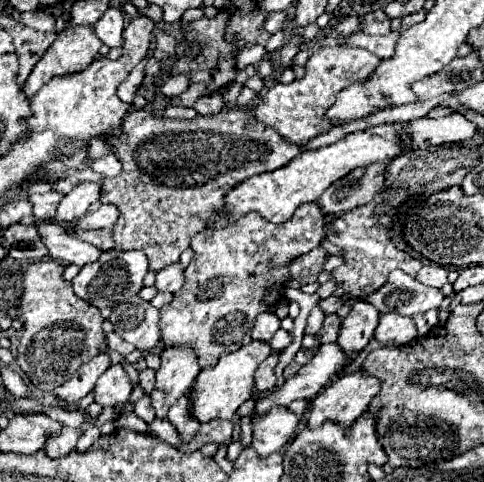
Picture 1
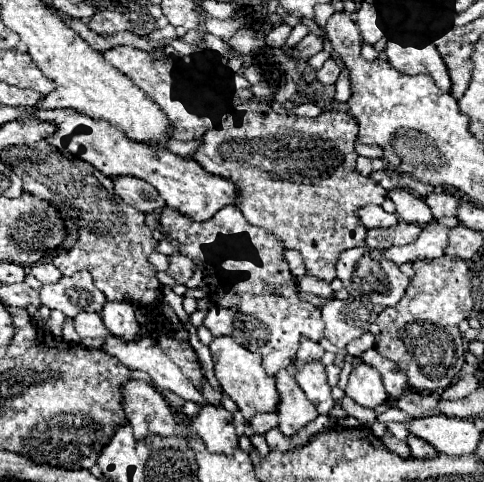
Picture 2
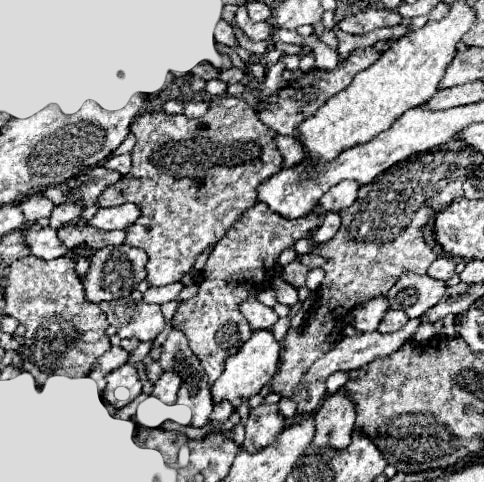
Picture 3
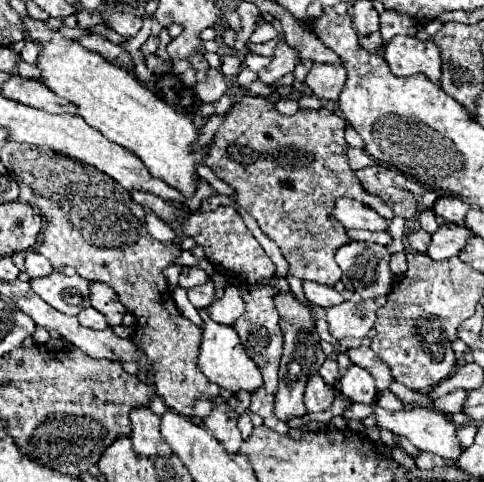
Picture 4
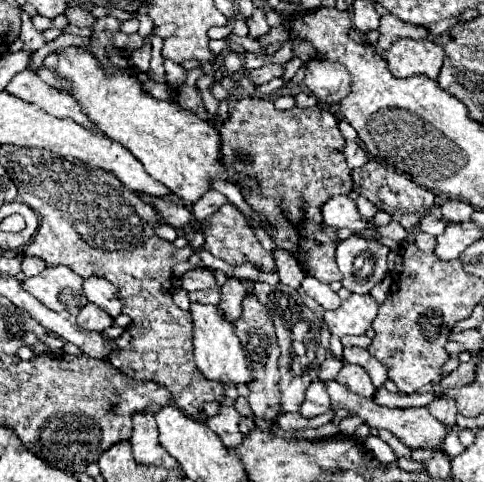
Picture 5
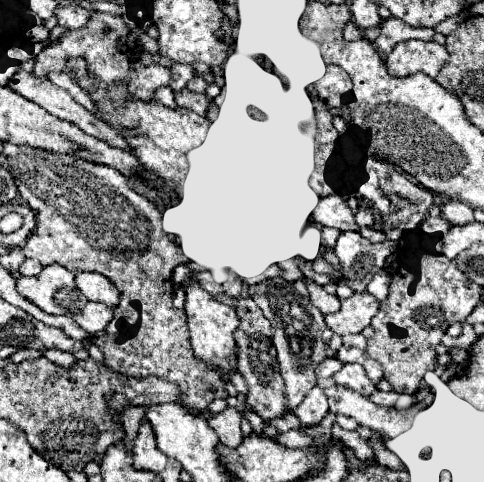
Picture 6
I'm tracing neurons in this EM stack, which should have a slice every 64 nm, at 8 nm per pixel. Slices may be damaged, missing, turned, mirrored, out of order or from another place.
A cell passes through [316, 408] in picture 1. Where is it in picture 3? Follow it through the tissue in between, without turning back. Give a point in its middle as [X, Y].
[333, 421]

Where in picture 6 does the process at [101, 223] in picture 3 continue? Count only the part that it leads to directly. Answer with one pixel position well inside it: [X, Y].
[333, 210]

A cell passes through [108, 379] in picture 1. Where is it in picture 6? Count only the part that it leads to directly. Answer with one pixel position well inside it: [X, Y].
[352, 376]

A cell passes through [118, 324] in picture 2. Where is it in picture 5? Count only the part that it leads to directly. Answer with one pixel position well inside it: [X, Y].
[99, 292]

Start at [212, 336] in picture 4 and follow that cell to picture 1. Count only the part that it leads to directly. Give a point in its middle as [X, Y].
[217, 392]

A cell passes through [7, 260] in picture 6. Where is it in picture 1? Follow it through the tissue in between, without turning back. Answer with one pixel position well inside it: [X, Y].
[477, 276]

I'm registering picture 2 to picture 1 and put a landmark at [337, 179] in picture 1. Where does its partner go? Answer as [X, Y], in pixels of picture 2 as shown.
[146, 179]

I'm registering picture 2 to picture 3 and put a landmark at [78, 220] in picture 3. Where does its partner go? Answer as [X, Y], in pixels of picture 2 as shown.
[405, 220]

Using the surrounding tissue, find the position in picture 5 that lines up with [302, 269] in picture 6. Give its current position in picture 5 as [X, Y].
[302, 269]

